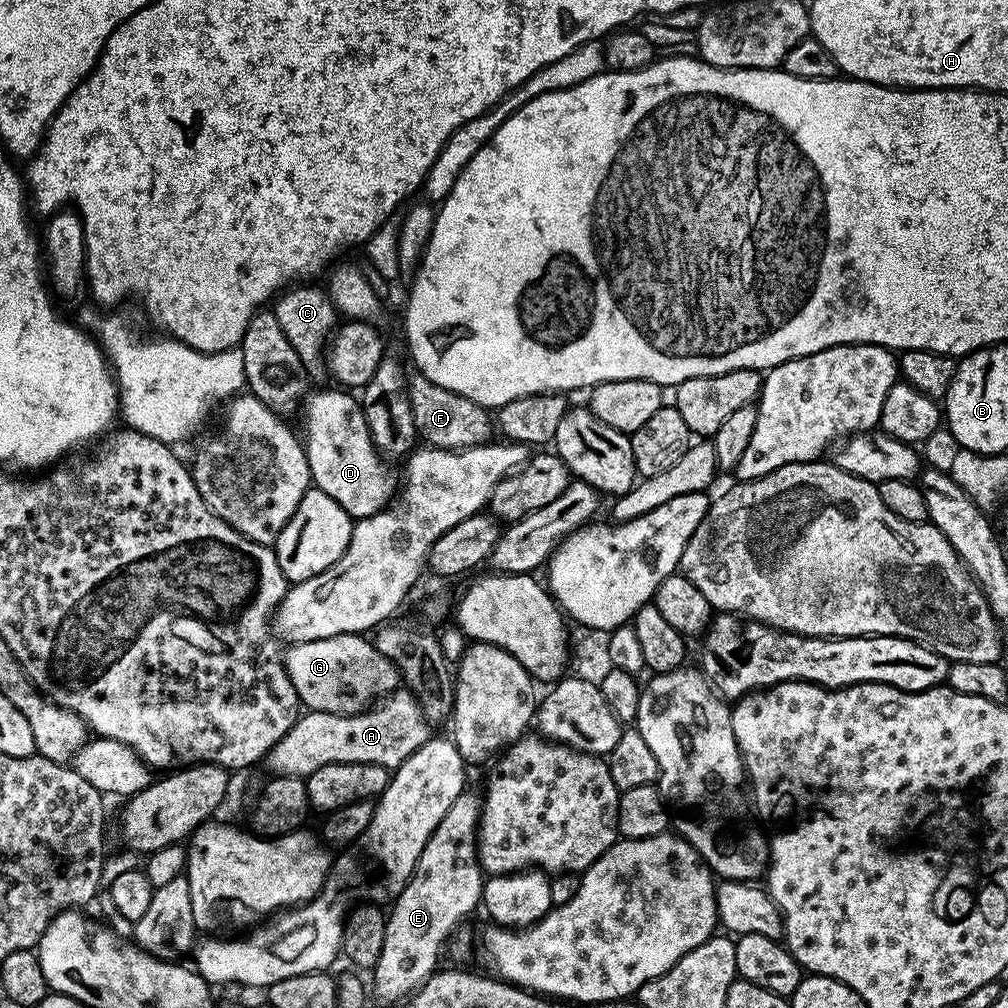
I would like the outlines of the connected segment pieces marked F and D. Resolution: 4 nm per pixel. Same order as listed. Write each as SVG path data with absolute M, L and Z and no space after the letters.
M413 371L408 376L408 397L417 437L425 445L433 448L473 448L493 439L494 420L489 409L462 394L440 388L427 380L421 372Z
M313 391L303 401L302 443L308 454L312 484L330 494L346 514L364 520L392 503L398 491L398 472L372 445L363 403L357 397L355 400L351 391L336 391L340 392Z

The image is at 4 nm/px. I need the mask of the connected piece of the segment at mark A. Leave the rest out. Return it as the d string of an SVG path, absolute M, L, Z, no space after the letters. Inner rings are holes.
M401 686L394 692L376 701L371 708L353 715L330 714L326 711L307 711L296 720L294 726L273 746L266 757L266 765L273 775L292 776L305 779L322 766L330 764L373 764L389 770L395 770L399 764L406 762L414 750L418 750L430 738L430 725L420 714L420 703L416 695Z

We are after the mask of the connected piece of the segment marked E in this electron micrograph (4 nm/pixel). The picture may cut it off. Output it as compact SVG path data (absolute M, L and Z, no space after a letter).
M472 790L464 791L456 799L426 842L407 886L391 901L382 954L370 972L371 991L384 1004L399 1005L419 990L437 971L439 964L436 963L440 960L440 951L443 948L445 951L446 941L475 908L481 907L486 879L476 853L481 807L481 797L477 793L475 796Z

